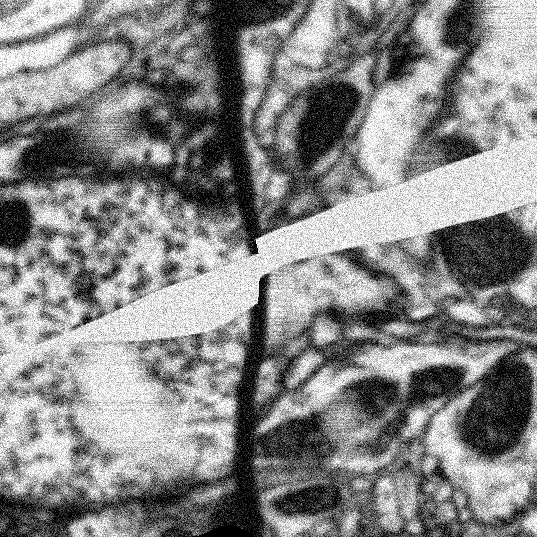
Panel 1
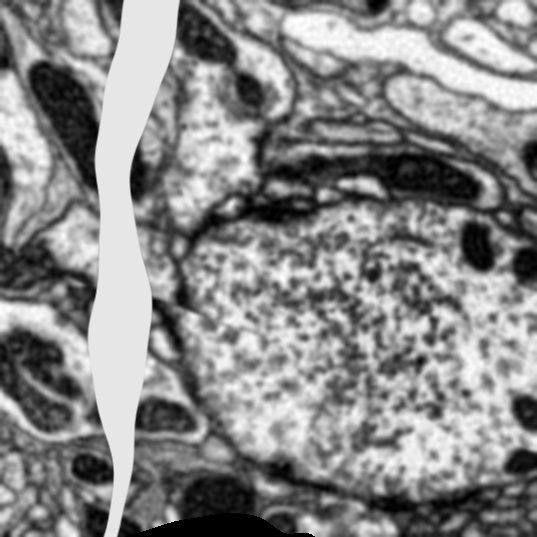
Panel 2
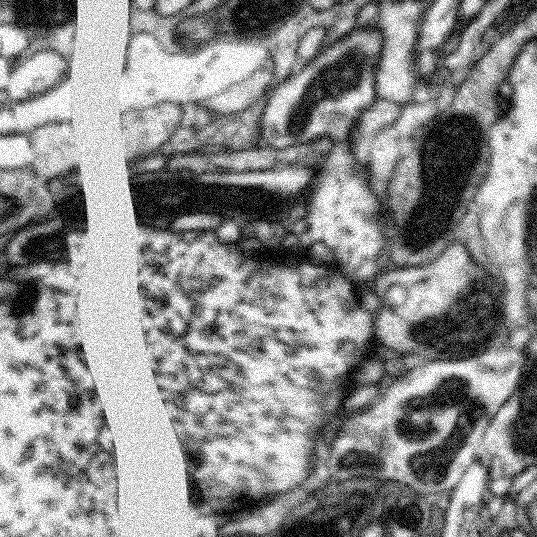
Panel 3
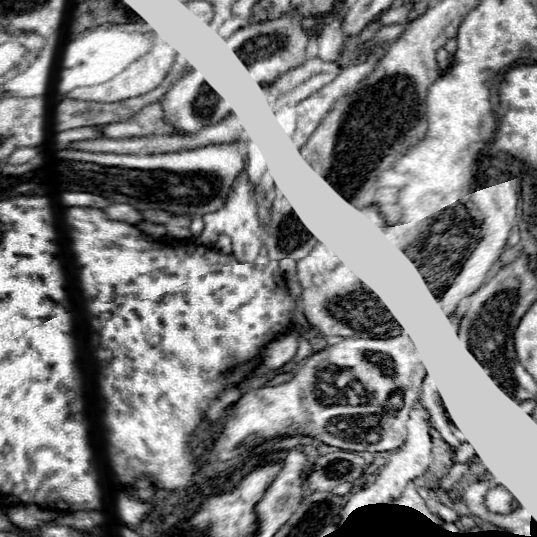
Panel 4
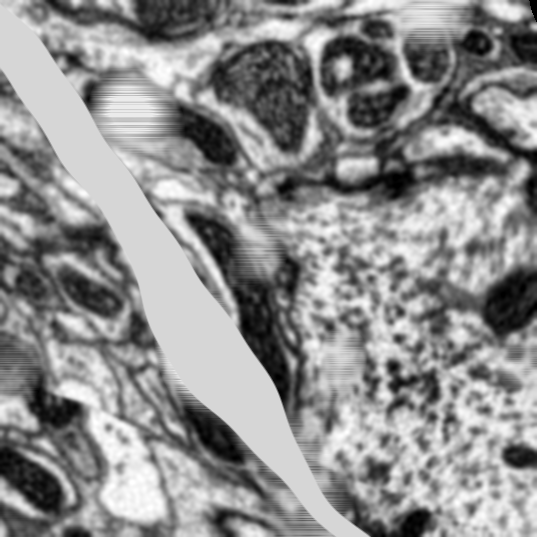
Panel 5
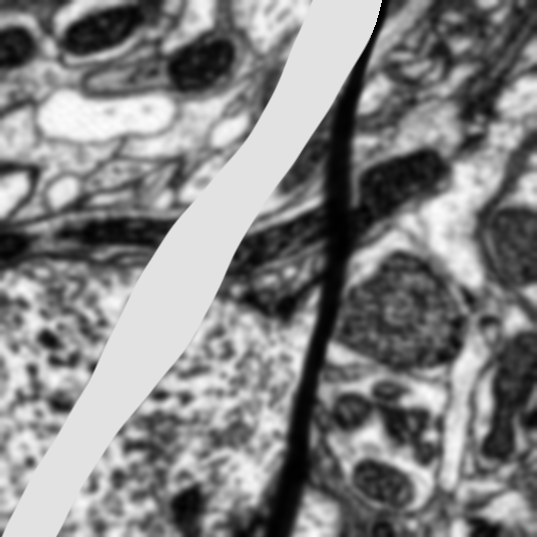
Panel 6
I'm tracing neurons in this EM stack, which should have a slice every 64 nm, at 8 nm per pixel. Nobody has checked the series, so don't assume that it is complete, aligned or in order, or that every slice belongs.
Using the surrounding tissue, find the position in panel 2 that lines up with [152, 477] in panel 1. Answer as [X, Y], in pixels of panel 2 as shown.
[315, 466]

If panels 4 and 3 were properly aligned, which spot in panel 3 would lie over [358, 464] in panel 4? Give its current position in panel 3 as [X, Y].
[431, 509]

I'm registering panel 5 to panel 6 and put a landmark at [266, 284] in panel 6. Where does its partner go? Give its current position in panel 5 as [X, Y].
[275, 272]

